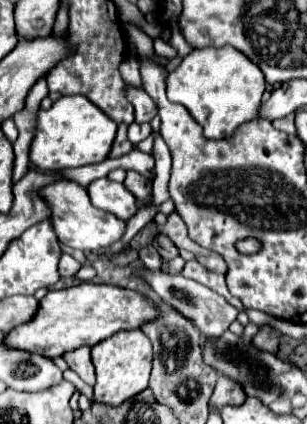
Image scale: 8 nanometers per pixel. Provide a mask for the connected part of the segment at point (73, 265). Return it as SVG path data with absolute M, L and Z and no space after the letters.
M62 255L62 259L60 259L60 267L58 267L58 271L60 271L60 275L62 277L72 277L78 269L80 269L82 265L72 257L72 255Z

